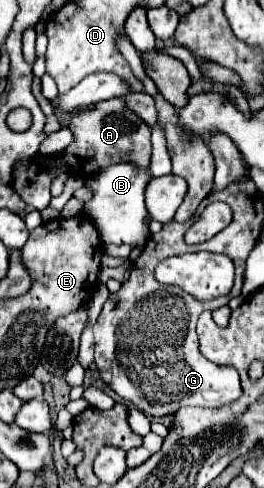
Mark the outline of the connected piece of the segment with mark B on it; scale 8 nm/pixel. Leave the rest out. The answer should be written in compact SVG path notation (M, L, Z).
M119 162L107 166L107 170L99 172L95 178L87 178L85 186L91 188L93 196L83 206L83 214L95 222L103 244L129 244L133 248L143 248L149 238L149 214L143 202L143 192L147 182L151 180L149 168L139 168L131 162Z

